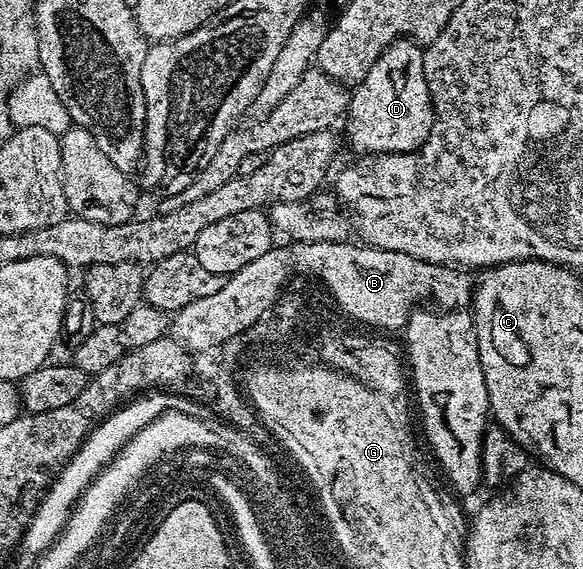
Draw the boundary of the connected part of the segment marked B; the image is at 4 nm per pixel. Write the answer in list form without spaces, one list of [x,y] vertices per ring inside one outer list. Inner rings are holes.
[[[316,239],[314,241],[291,241],[288,242],[288,247],[279,247],[279,245],[273,245],[265,253],[261,253],[261,257],[257,257],[257,261],[249,261],[249,265],[245,265],[236,271],[234,275],[230,276],[224,282],[223,287],[217,293],[213,293],[213,297],[203,297],[201,301],[193,301],[189,305],[185,305],[180,309],[180,311],[174,312],[173,315],[173,332],[177,335],[183,336],[188,339],[191,346],[194,347],[211,347],[213,349],[219,349],[222,344],[233,337],[235,333],[240,333],[243,329],[248,329],[249,326],[253,325],[255,322],[262,320],[264,316],[268,314],[276,306],[279,299],[280,293],[283,288],[289,283],[289,277],[299,276],[306,277],[305,275],[312,275],[315,279],[320,279],[323,282],[323,287],[328,291],[329,294],[335,298],[335,303],[348,315],[351,319],[356,319],[359,323],[364,323],[362,325],[364,328],[373,329],[371,327],[399,327],[399,329],[406,328],[407,320],[411,317],[411,312],[416,310],[417,305],[423,305],[426,299],[432,299],[434,306],[436,308],[445,311],[458,311],[460,309],[466,308],[468,304],[472,302],[473,299],[473,279],[467,276],[468,272],[466,270],[460,269],[458,266],[444,266],[441,263],[430,263],[429,261],[421,261],[417,257],[409,257],[409,253],[397,253],[396,251],[382,251],[376,247],[369,247],[366,245],[358,245],[359,247],[350,247],[347,243],[335,243],[339,241],[332,241],[331,239]]]

